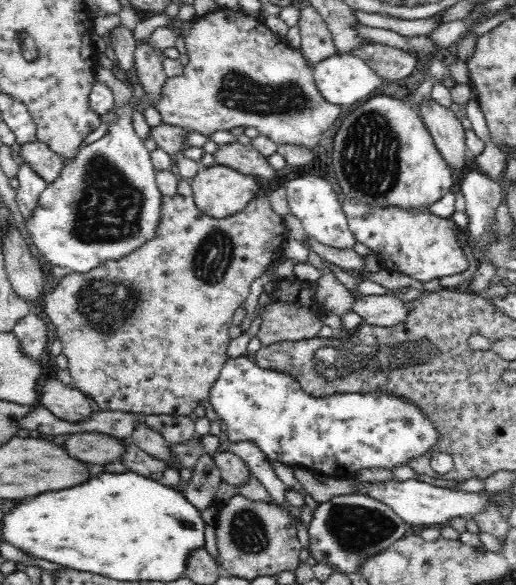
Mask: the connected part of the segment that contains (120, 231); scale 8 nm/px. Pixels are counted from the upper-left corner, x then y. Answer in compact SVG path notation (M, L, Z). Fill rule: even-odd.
M138 84L133 97L125 105L113 108L115 117L108 122L108 132L97 141L81 147L75 159L66 161L62 173L41 191L35 211L29 219L25 219L31 241L51 265L59 265L71 272L88 272L99 267L103 261L127 257L155 237L161 221L162 194L155 183L156 172L150 151L132 126L134 107L143 95L143 87Z

